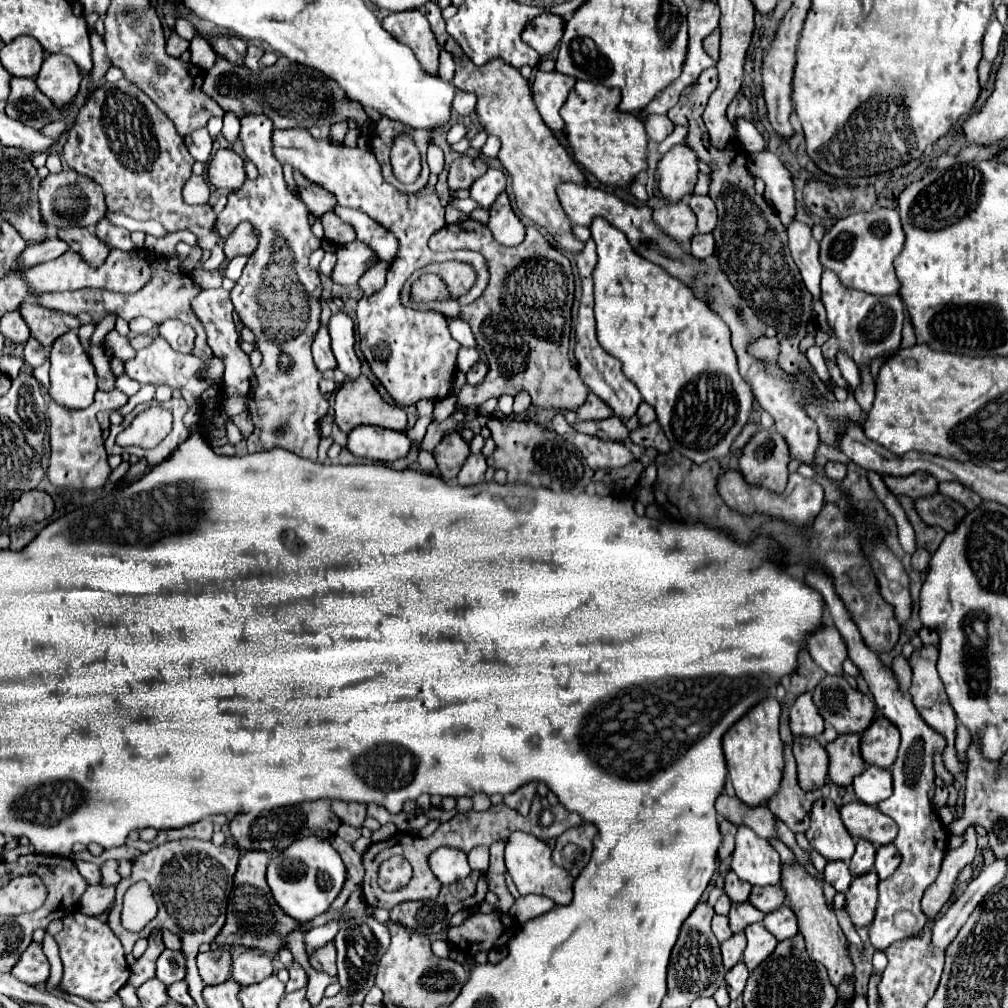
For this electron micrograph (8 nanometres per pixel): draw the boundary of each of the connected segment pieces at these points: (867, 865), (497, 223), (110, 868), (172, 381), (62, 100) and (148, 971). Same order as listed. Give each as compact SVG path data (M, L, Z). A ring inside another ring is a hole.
M857 840L857 850L849 860L849 870L853 876L861 876L869 870L873 870L875 862L875 846L869 844L869 840Z
M505 192L495 200L495 204L493 204L493 208L489 212L491 212L491 218L487 222L487 228L491 230L493 238L499 244L517 246L517 244L523 242L525 224L515 216Z
M107 860L101 866L101 884L103 886L115 886L121 880L119 872L117 872L117 862L115 860Z
M155 336L151 346L139 350L135 358L125 362L125 374L139 384L155 384L169 386L173 390L189 390L195 396L201 396L211 386L223 384L223 360L215 354L211 358L199 358L195 354L183 354L173 350L161 336Z
M47 54L35 82L37 88L45 96L49 96L55 108L65 108L77 96L81 84L81 70L67 56Z
M153 930L149 936L149 948L145 950L145 954L135 962L135 966L131 966L131 976L129 976L129 984L133 984L135 988L141 986L143 982L151 980L155 976L155 962L159 958L159 954L165 950L163 942L161 942L161 932Z

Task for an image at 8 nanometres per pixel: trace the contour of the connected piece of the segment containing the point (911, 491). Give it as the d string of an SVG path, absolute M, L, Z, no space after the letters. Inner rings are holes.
M913 472L909 476L889 476L881 474L885 486L895 494L895 496L909 496L911 500L917 500L921 496L929 496L937 492L937 480L927 474L927 472Z

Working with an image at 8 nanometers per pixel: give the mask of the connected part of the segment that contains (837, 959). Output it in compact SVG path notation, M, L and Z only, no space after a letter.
M797 862L795 866L787 866L783 864L783 890L787 892L787 902L793 908L795 916L797 916L797 924L799 924L799 932L803 934L805 942L807 942L807 952L813 960L821 962L827 972L829 978L835 986L839 986L841 982L853 978L855 966L849 958L849 948L847 948L847 938L841 932L839 924L837 924L837 916L833 910L827 908L827 902L823 898L823 890L821 890L821 882L811 878L805 868Z

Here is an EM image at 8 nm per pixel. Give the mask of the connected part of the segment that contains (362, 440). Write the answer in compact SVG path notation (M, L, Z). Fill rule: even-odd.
M361 424L349 432L347 448L355 456L363 456L379 462L393 462L407 456L411 448L411 440L405 432Z

